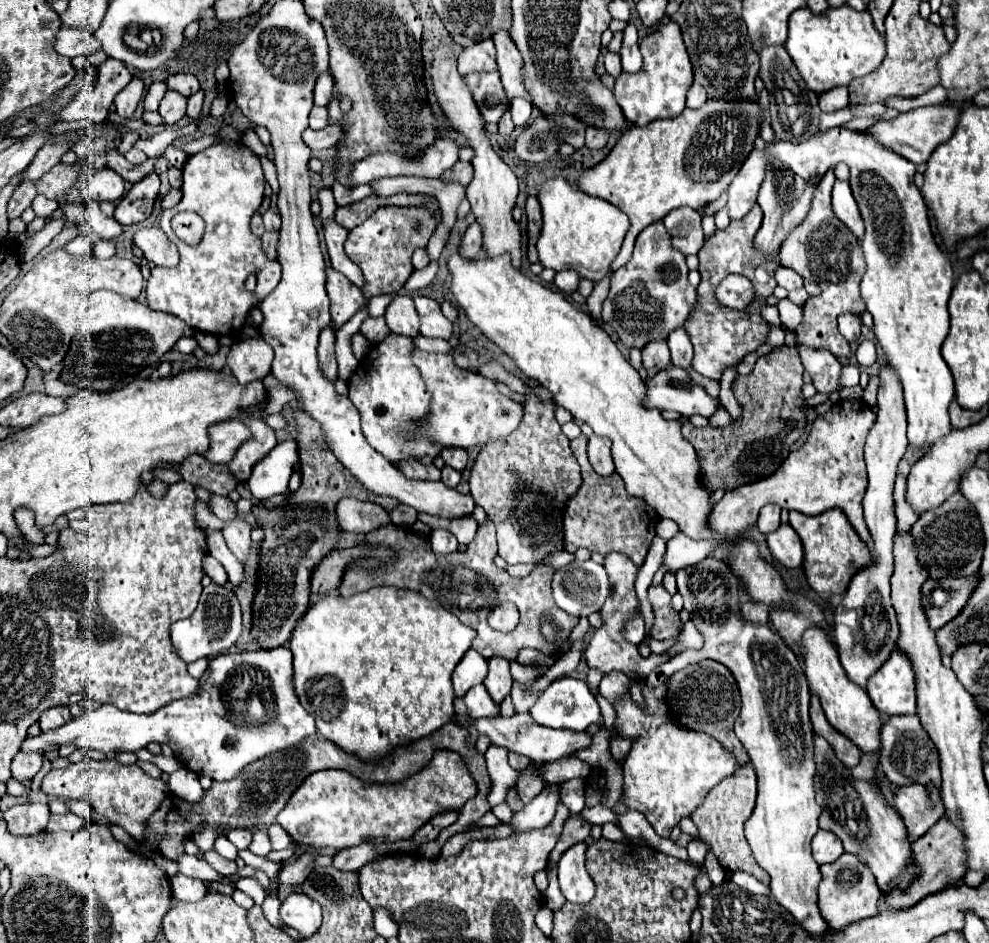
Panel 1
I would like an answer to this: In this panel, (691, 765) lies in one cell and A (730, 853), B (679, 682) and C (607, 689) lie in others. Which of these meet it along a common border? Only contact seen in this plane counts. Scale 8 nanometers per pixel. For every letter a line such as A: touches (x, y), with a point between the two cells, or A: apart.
A: touches (712, 789)
B: touches (697, 730)
C: touches (619, 696)

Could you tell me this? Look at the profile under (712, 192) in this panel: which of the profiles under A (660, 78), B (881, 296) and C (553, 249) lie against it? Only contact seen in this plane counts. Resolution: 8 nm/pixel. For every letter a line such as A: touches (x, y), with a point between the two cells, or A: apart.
A: touches (655, 120)
B: touches (740, 168)
C: touches (622, 212)

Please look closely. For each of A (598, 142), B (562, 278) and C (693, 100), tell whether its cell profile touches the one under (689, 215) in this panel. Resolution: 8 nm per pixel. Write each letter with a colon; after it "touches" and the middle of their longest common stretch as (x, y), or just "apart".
A: apart
B: apart
C: apart

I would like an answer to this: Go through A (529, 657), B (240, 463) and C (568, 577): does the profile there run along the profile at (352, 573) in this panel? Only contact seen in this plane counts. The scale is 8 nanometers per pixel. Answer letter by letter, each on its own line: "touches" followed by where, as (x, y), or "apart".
A: touches (536, 650)
B: apart
C: touches (555, 602)

